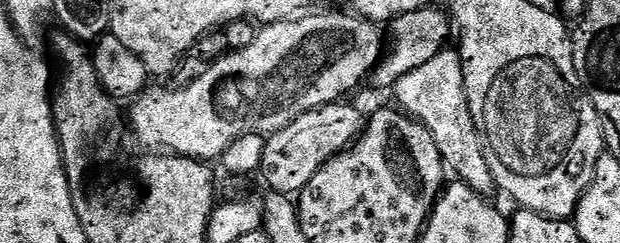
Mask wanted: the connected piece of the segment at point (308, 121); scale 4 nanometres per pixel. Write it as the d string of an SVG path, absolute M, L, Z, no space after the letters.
M350 102L325 104L308 114L300 114L300 118L288 122L288 126L266 137L260 176L266 179L270 192L280 192L289 197L302 192L304 186L312 182L316 170L346 151L361 136L364 115L360 109L346 103Z

